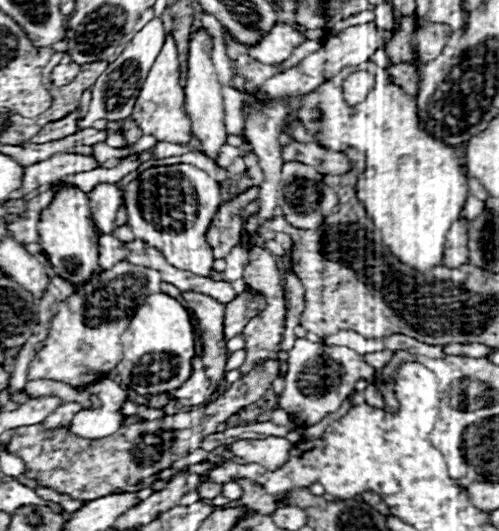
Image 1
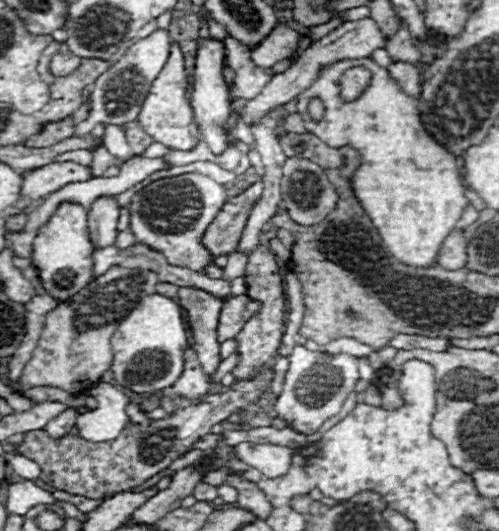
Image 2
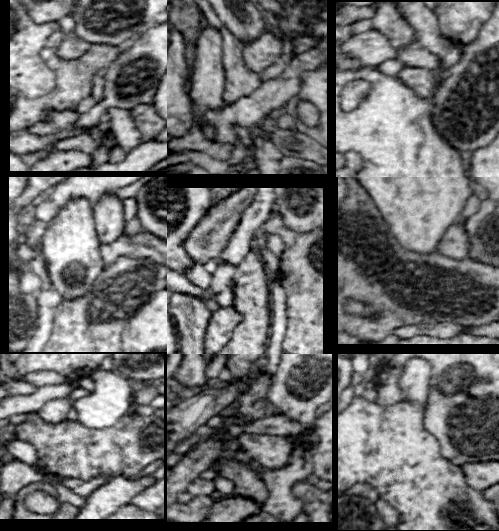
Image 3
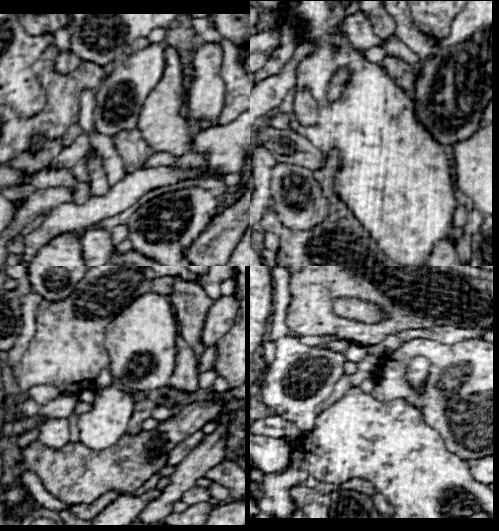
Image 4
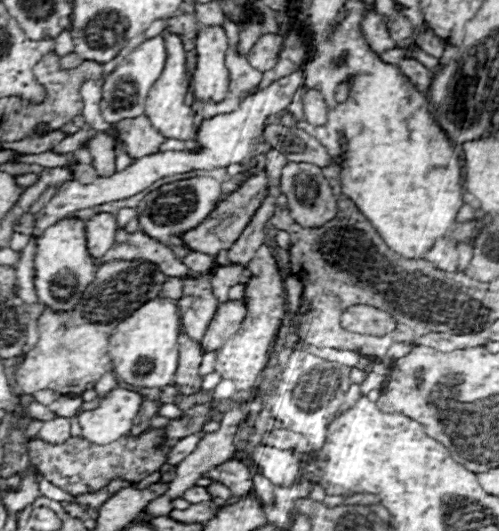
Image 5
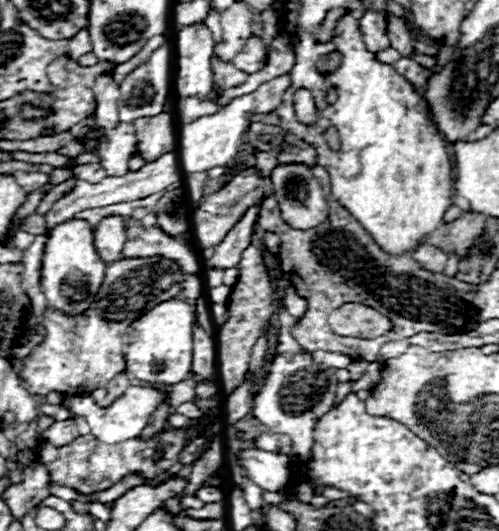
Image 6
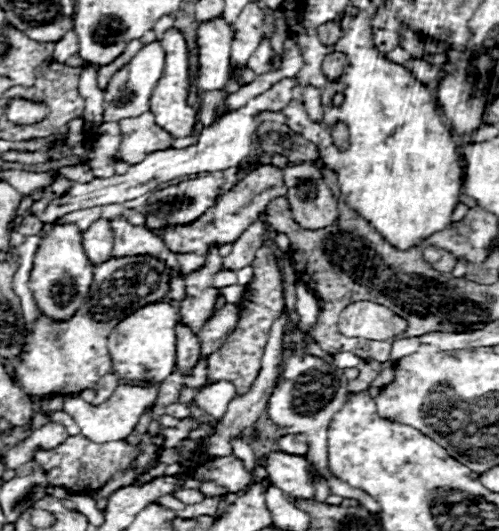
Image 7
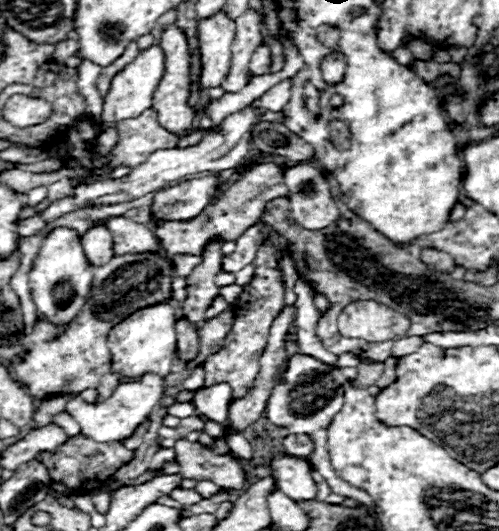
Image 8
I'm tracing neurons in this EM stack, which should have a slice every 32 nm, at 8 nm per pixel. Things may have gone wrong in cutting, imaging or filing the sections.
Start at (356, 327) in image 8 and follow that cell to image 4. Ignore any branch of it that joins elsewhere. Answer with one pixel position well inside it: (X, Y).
(366, 312)

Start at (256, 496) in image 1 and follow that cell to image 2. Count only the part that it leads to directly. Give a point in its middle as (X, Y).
(250, 497)

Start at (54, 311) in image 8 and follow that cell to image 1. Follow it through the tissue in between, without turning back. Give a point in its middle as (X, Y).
(69, 238)

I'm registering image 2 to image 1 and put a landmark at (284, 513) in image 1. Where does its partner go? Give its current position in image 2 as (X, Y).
(282, 519)

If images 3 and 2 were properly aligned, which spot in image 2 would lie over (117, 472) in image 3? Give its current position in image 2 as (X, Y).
(122, 485)

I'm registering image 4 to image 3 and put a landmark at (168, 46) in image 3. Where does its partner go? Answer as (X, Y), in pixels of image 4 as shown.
(165, 69)

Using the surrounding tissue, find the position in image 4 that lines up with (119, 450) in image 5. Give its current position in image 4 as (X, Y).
(116, 455)

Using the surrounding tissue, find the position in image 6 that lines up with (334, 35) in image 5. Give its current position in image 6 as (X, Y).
(326, 35)

